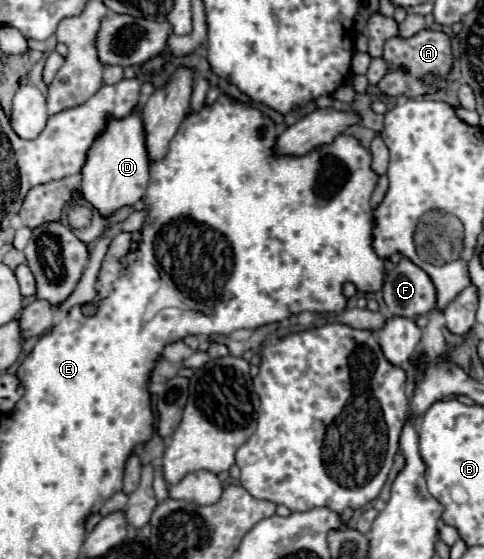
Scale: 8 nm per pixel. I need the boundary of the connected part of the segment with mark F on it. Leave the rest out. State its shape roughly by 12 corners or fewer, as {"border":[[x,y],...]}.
{"border":[[408,259],[386,275],[390,315],[426,315],[436,307],[430,277]]}

